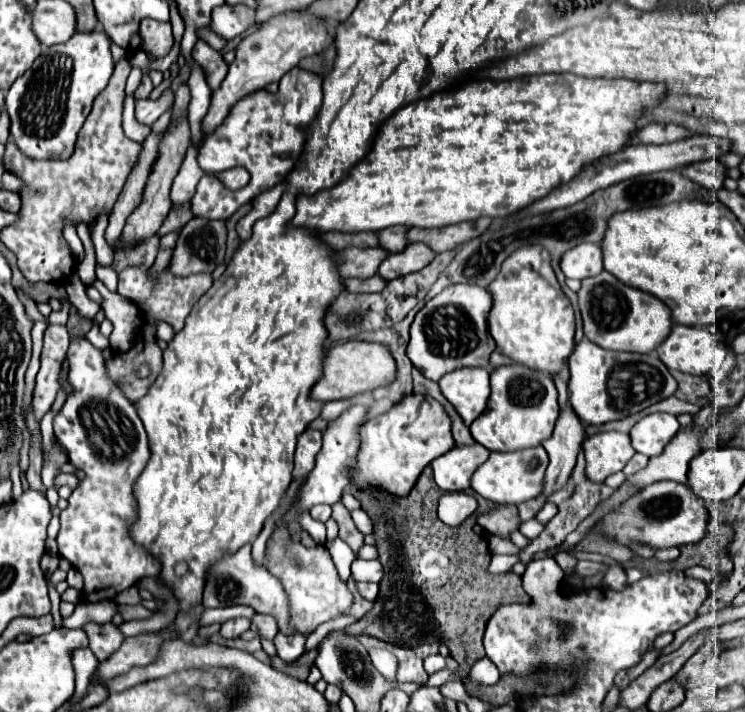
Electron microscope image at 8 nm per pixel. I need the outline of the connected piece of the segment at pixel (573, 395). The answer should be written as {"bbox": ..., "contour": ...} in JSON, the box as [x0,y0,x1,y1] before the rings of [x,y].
{"bbox":[570,338,676,426],"contour":[[[586,338],[576,344],[570,364],[570,404],[584,426],[600,426],[606,422],[622,420],[626,416],[638,414],[650,404],[664,400],[676,392],[676,380],[668,368],[654,354],[630,354],[630,352],[610,352],[602,346],[588,342]]]}

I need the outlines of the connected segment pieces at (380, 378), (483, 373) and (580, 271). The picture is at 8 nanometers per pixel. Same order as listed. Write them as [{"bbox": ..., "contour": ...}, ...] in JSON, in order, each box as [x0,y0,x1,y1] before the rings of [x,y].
[{"bbox":[310,342,396,402],"contour":[[[344,342],[332,346],[326,356],[324,356],[324,368],[322,368],[322,378],[314,384],[310,398],[320,400],[320,402],[330,402],[330,400],[346,400],[362,392],[372,392],[378,386],[386,386],[394,380],[396,374],[396,364],[394,358],[390,356],[388,348],[384,344],[372,344],[372,342]]]},{"bbox":[438,366,490,426],"contour":[[[474,366],[454,370],[438,380],[442,394],[456,408],[466,426],[476,420],[476,416],[480,416],[486,408],[490,396],[488,376],[490,372],[486,368]]]},{"bbox":[560,242,604,280],"contour":[[[592,242],[578,244],[562,256],[560,268],[566,274],[566,278],[584,280],[590,276],[598,276],[598,272],[604,270],[602,268],[602,250],[598,244],[592,244]]]}]

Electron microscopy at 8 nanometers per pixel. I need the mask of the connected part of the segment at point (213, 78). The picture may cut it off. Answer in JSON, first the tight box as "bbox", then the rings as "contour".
{"bbox":[192,42,226,90],"contour":[[[196,42],[194,50],[192,50],[192,58],[202,66],[204,74],[206,74],[206,82],[210,84],[212,90],[216,90],[220,86],[220,82],[224,80],[226,76],[226,62],[222,60],[220,52],[218,50],[212,50],[206,42]]]}

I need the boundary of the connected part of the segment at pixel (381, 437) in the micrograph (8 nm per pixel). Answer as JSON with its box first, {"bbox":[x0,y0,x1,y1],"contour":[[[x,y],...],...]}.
{"bbox":[352,394,454,496],"contour":[[[414,394],[394,404],[388,412],[370,418],[360,428],[360,438],[362,448],[358,452],[358,468],[352,474],[352,482],[358,484],[358,488],[382,486],[396,496],[406,496],[418,480],[422,468],[454,448],[450,418],[446,416],[442,404],[438,404],[438,400],[430,400],[430,396]]]}

